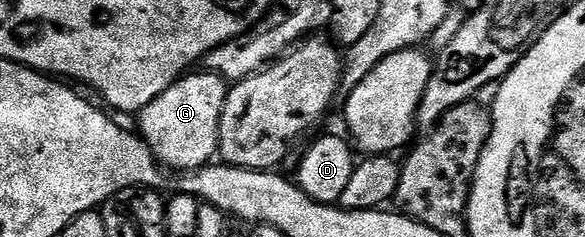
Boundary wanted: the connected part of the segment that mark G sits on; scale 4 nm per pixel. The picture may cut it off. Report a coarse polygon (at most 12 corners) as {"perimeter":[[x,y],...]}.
{"perimeter":[[182,75],[139,113],[162,167],[204,167],[218,154],[230,84]]}

